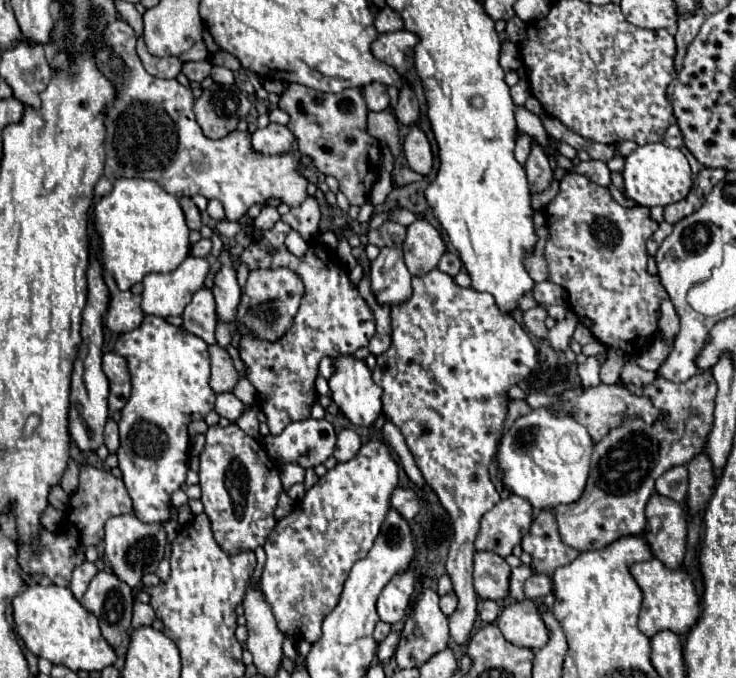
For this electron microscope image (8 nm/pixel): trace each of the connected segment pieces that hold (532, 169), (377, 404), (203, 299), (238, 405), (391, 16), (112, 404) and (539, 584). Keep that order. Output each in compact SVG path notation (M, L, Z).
M533 142L531 154L525 162L525 170L527 170L527 180L529 180L531 194L539 194L539 192L549 188L549 184L553 180L553 170L549 166L549 158L545 156L543 148L537 142Z
M345 354L345 356L337 356L333 360L333 366L335 366L335 372L329 378L333 402L341 408L341 412L355 426L371 426L381 414L381 394L383 394L383 390L373 382L371 370L367 368L365 360L359 360L353 354Z
M201 288L193 294L191 304L185 306L181 328L187 334L193 334L208 345L215 342L215 324L217 324L217 312L215 312L215 298L213 292L207 288Z
M231 392L219 394L217 402L215 402L215 412L223 418L227 418L229 422L235 422L241 414L243 414L243 402L239 398L235 398Z
M385 6L377 12L375 16L375 28L379 34L385 34L385 32L397 32L403 28L403 18L399 12L395 12L393 8Z
M115 352L103 354L103 372L109 378L109 412L119 412L131 394L131 374L127 370L127 362L123 356Z
M533 574L527 582L525 582L525 596L529 600L537 600L537 598L545 598L545 594L551 592L551 580L545 578L543 574Z

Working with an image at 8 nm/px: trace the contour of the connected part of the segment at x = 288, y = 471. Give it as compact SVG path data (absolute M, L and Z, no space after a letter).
M297 464L283 466L281 468L281 482L283 482L285 490L289 490L295 482L303 482L303 468Z

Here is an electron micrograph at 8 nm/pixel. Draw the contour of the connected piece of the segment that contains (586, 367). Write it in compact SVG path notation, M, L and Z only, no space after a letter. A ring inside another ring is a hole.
M589 356L589 358L579 366L579 376L581 376L583 384L585 384L585 386L597 386L597 384L601 384L599 370L601 370L601 360L597 360L595 356Z

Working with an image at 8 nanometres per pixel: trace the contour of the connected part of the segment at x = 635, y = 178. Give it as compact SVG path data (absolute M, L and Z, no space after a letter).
M661 142L645 144L633 150L625 158L623 180L629 198L633 198L641 206L667 206L671 202L679 202L689 194L693 186L691 168L685 154L679 148L669 148Z

